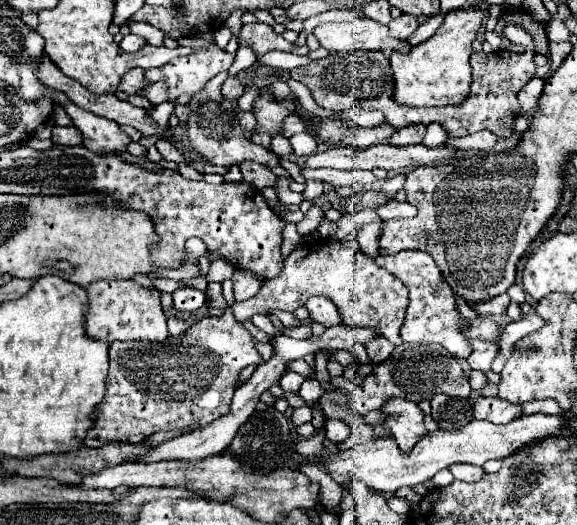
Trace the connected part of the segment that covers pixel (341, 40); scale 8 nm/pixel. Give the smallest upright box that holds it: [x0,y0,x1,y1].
[314,19,408,53]

